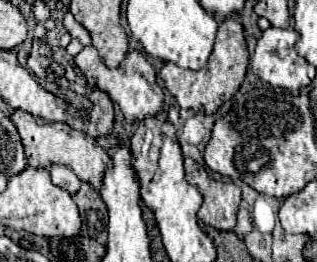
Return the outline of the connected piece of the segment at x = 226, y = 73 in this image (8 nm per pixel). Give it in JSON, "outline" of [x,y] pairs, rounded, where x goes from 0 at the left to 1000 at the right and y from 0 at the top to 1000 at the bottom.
{"outline":[[[726,65],[688,95],[681,164],[675,164],[662,233],[644,263],[599,271],[599,263],[574,263],[549,240],[524,240],[505,263],[505,294],[524,324],[524,340],[555,370],[555,385],[574,416],[606,416],[606,424],[631,424],[650,439],[675,439],[700,408],[700,393],[719,385],[757,340],[757,324],[776,294],[776,256],[782,256],[782,195],[776,195],[770,118],[763,118],[763,95]]]}

